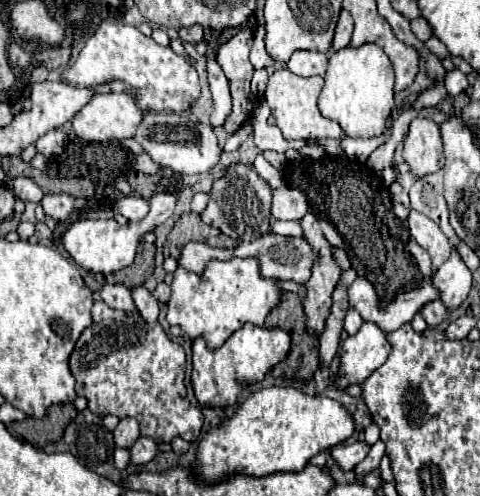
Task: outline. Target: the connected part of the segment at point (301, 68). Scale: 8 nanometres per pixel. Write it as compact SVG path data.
M297 50L293 52L291 60L287 62L287 68L297 76L325 76L329 62L329 54L311 52L311 50Z

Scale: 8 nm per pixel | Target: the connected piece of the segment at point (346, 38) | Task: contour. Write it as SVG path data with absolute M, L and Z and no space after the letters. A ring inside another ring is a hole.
M341 10L337 28L335 28L335 38L333 38L333 46L331 50L341 50L345 46L349 46L351 42L351 32L353 32L353 18L347 10Z

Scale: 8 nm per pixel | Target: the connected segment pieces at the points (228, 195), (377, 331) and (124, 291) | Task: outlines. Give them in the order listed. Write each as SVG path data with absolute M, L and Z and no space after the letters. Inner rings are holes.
M235 164L227 170L227 174L213 184L211 200L201 214L201 220L217 230L221 230L225 236L231 236L235 240L251 242L259 236L265 236L269 232L269 210L271 210L271 188L267 182L259 178L255 168L249 164Z
M363 322L359 332L343 342L341 370L335 388L345 390L349 384L365 382L367 376L385 362L389 350L385 332L375 322Z
M107 284L107 286L103 286L99 296L103 298L103 302L107 302L115 310L123 310L123 312L133 312L135 310L133 298L131 298L131 290L121 286L121 284Z

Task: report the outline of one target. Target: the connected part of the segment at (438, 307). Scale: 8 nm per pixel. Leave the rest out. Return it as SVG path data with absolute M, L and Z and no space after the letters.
M433 300L433 302L429 302L429 304L423 306L421 316L425 318L425 322L429 326L439 326L443 320L449 318L449 312L445 310L445 304L441 300Z

